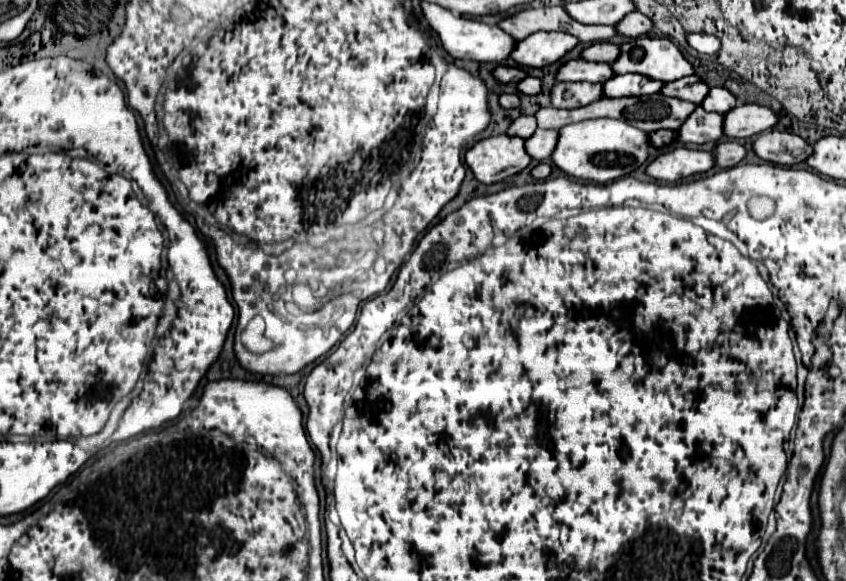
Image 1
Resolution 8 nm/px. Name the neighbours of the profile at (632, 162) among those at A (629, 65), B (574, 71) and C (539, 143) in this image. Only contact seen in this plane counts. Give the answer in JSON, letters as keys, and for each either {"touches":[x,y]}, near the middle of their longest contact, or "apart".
{"A":"apart","B":"apart","C":{"touches":[555,146]}}

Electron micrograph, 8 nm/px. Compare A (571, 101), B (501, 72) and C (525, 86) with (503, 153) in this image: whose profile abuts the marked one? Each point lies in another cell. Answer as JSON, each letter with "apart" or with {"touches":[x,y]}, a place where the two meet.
{"A":"apart","B":"apart","C":"apart"}

